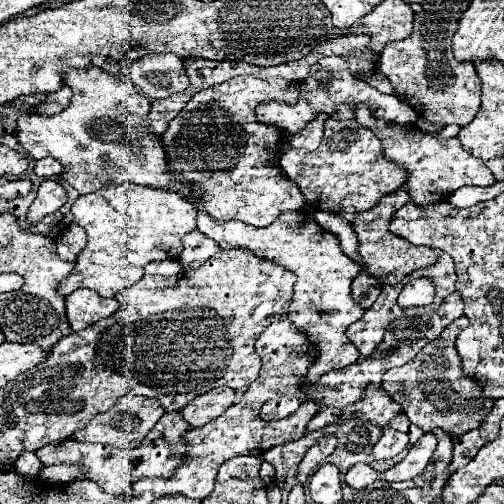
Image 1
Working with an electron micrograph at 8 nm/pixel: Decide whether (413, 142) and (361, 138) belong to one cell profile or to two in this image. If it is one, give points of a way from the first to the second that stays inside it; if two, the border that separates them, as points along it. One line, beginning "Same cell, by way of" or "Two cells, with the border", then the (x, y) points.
Two cells, with the border (355, 110), (356, 121), (362, 127), (369, 129), (380, 140), (384, 157), (388, 161), (393, 161), (396, 165), (404, 168), (405, 181), (403, 188)

